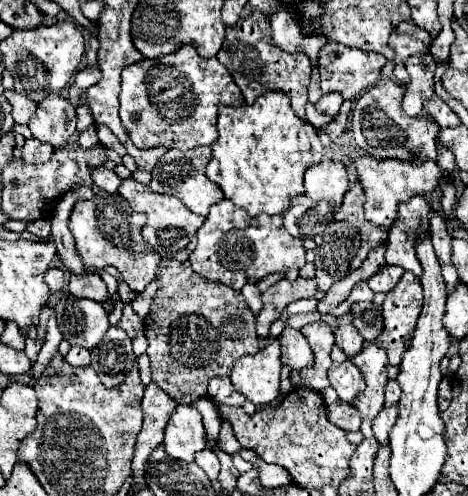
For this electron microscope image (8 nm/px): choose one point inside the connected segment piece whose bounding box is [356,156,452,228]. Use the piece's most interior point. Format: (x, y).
(387, 183)

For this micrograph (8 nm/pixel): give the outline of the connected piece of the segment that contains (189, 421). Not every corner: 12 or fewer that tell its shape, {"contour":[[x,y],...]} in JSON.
{"contour":[[178,404],[168,418],[168,456],[194,462],[206,448],[196,408]]}

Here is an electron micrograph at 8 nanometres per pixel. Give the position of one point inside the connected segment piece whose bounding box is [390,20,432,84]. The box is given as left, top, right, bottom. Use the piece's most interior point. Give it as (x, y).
(407, 39)

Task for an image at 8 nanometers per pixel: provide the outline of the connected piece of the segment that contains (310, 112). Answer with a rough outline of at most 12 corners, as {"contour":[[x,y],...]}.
{"contour":[[306,104],[306,118],[314,128],[330,124],[334,118],[320,114],[314,104]]}

